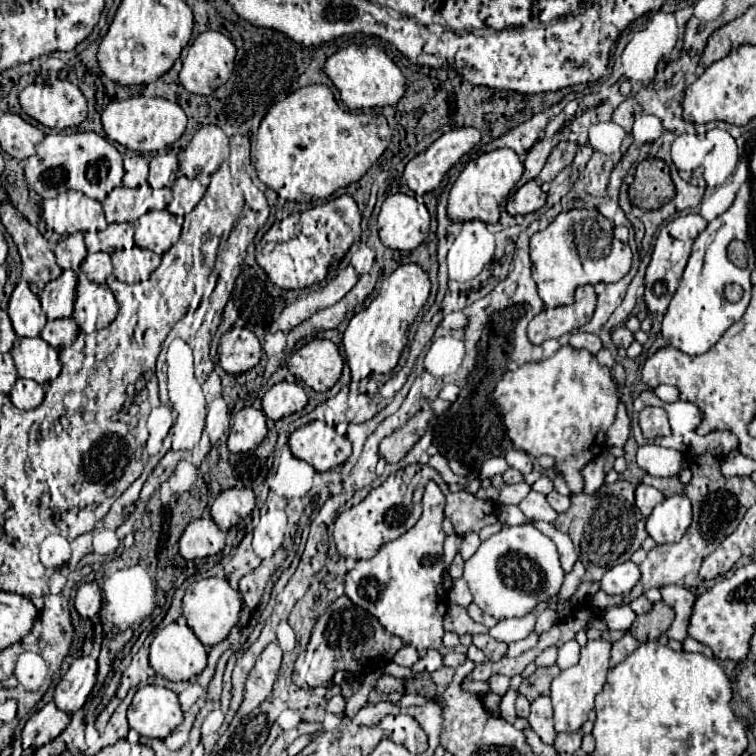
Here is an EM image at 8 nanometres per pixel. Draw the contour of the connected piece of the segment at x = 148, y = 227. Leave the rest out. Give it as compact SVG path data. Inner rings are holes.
M167 209L163 211L147 211L137 219L135 225L135 245L141 249L149 249L157 255L163 255L177 243L181 225L177 217Z

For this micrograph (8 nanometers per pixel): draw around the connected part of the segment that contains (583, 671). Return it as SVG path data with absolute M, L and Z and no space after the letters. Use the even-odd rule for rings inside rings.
M609 639L587 641L587 645L581 647L579 663L561 671L553 679L551 701L553 701L553 709L555 709L555 729L559 733L577 731L587 721L589 711L595 707L595 695L597 695L597 691L601 691L601 683L605 683L605 675L609 669L609 651L611 651Z

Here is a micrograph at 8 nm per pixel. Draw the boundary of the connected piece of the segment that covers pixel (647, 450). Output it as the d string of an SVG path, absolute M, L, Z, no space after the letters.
M643 445L637 451L637 463L653 477L677 477L687 469L687 461L679 451L657 445Z

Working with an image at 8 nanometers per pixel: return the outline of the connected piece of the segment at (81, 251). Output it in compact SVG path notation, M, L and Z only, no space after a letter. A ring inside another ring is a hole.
M75 233L75 235L69 235L65 239L61 239L55 247L55 257L57 257L57 265L61 269L73 269L77 271L81 261L85 259L87 255L87 249L85 249L85 243L83 243L83 233Z

